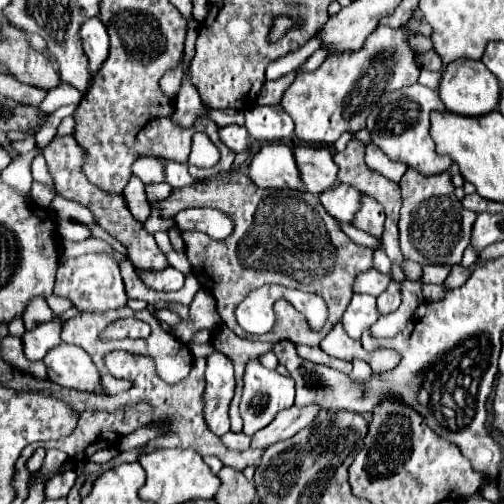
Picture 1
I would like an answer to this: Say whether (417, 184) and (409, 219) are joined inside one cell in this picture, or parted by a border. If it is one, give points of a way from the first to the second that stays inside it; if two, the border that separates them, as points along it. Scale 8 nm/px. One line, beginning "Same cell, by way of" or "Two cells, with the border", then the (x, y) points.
Same cell, by way of (406, 217)

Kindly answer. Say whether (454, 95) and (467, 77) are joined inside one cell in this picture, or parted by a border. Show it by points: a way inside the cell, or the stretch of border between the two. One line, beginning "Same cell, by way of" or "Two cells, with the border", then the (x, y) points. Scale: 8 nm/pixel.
Same cell, by way of (453, 93)

